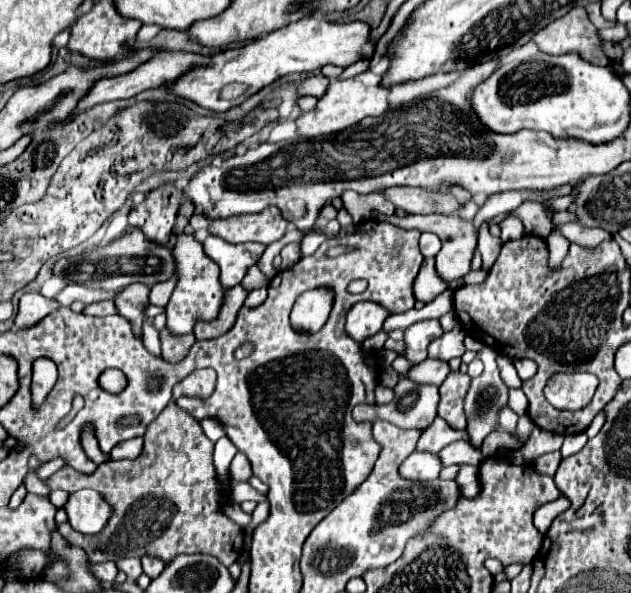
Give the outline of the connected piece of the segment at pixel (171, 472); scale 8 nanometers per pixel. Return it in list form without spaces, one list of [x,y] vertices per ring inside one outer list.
[[[172,402],[170,406],[166,406],[166,410],[162,410],[162,414],[148,426],[148,430],[146,430],[146,434],[144,434],[144,448],[142,448],[142,454],[140,454],[138,458],[134,458],[134,460],[108,460],[108,462],[100,464],[100,466],[96,468],[94,474],[88,474],[88,476],[86,476],[86,474],[78,474],[76,470],[70,470],[70,466],[66,466],[66,468],[58,470],[56,474],[52,474],[50,478],[46,478],[44,482],[46,482],[46,486],[48,486],[50,490],[58,490],[58,488],[60,488],[60,490],[94,488],[94,490],[98,490],[98,492],[104,496],[104,500],[106,500],[108,504],[112,504],[114,516],[110,518],[110,522],[106,524],[106,528],[104,528],[100,534],[86,536],[86,534],[78,534],[78,532],[72,530],[72,528],[64,528],[64,524],[60,524],[60,534],[62,534],[62,538],[66,538],[68,542],[74,542],[74,546],[82,546],[82,550],[86,550],[90,562],[96,562],[96,564],[98,564],[98,562],[108,562],[108,560],[116,562],[116,560],[120,560],[120,558],[128,558],[128,556],[138,556],[138,558],[142,558],[142,556],[146,556],[146,554],[158,556],[158,558],[162,558],[164,562],[170,562],[170,558],[174,558],[174,556],[178,556],[178,554],[210,554],[210,556],[218,558],[224,566],[230,566],[230,564],[234,564],[234,562],[238,560],[238,556],[240,556],[240,550],[242,550],[242,544],[244,544],[244,532],[242,532],[242,528],[240,528],[240,534],[238,534],[238,526],[236,526],[230,518],[226,518],[226,516],[220,512],[220,508],[222,508],[222,496],[220,496],[220,494],[222,494],[222,492],[220,492],[220,484],[218,484],[216,470],[214,470],[214,464],[212,464],[212,442],[202,434],[200,422],[194,420],[192,414],[186,414],[186,410],[174,406],[174,402]]]

